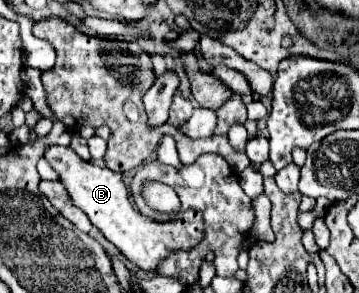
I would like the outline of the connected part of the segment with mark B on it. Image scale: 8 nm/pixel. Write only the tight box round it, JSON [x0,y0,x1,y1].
[45,146,203,272]

